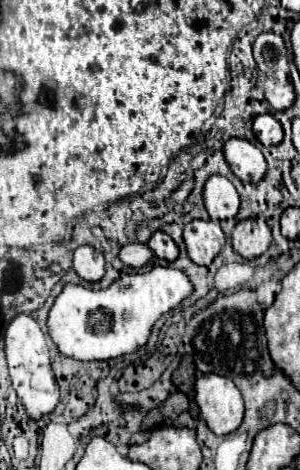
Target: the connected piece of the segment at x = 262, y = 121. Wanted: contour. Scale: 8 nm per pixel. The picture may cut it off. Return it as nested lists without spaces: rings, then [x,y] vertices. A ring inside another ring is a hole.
[[[264,113],[254,119],[254,135],[262,145],[268,147],[268,145],[278,145],[284,133],[282,125],[270,113]]]

